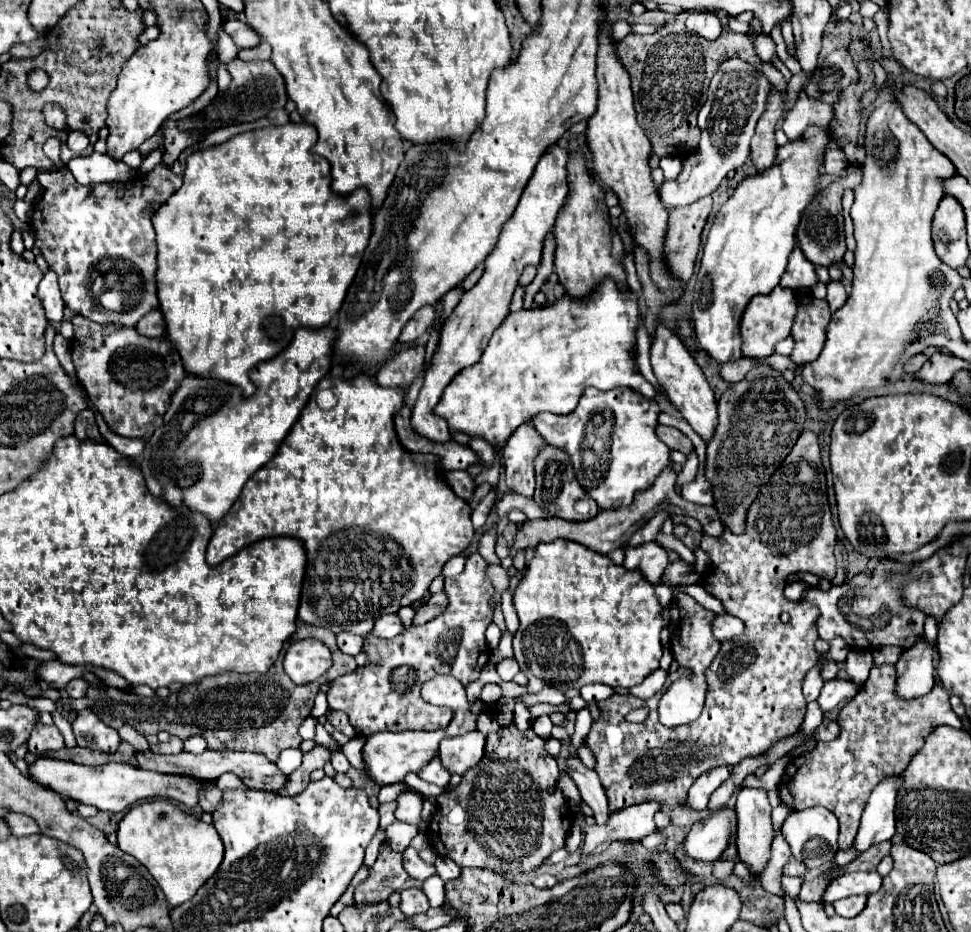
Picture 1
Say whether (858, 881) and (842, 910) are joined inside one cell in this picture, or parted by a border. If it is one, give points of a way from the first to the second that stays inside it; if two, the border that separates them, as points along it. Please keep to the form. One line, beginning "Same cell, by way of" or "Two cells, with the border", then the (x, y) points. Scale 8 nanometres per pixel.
Two cells, with the border (833, 903), (835, 903), (837, 900), (849, 898), (849, 896), (864, 895), (867, 897)

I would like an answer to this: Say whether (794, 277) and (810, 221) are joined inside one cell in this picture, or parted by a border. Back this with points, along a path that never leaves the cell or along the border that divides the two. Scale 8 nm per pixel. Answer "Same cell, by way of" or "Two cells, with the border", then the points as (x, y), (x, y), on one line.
Two cells, with the border (796, 245), (798, 245), (798, 247), (803, 251), (803, 254), (814, 265), (816, 265)

